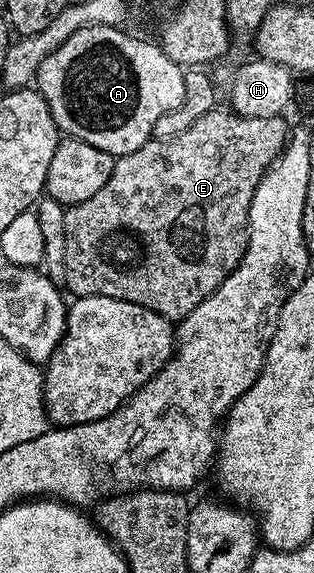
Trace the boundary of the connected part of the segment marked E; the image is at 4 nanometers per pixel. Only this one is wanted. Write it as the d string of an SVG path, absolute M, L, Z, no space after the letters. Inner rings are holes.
M214 109L209 111L203 117L199 117L199 121L195 121L195 125L191 125L191 129L183 129L183 133L179 133L170 139L152 138L149 142L144 143L139 149L135 149L135 153L127 153L120 156L113 164L113 172L111 177L107 177L107 185L103 185L103 189L99 189L99 193L95 193L95 197L87 197L87 201L79 201L79 205L68 208L65 212L65 220L67 221L67 265L65 266L65 282L66 288L70 287L74 292L74 296L82 295L102 295L103 297L115 297L116 299L126 299L135 305L143 305L152 311L158 311L167 320L180 321L185 316L190 315L201 302L211 293L215 293L215 289L219 289L219 285L231 274L234 269L241 263L241 258L245 252L245 236L249 230L249 206L251 205L251 197L255 193L255 189L259 185L259 181L263 177L266 167L273 163L273 159L281 152L281 148L285 145L287 138L287 126L285 127L284 118L281 115L275 117L247 117L244 119L242 115L230 113L228 110Z

